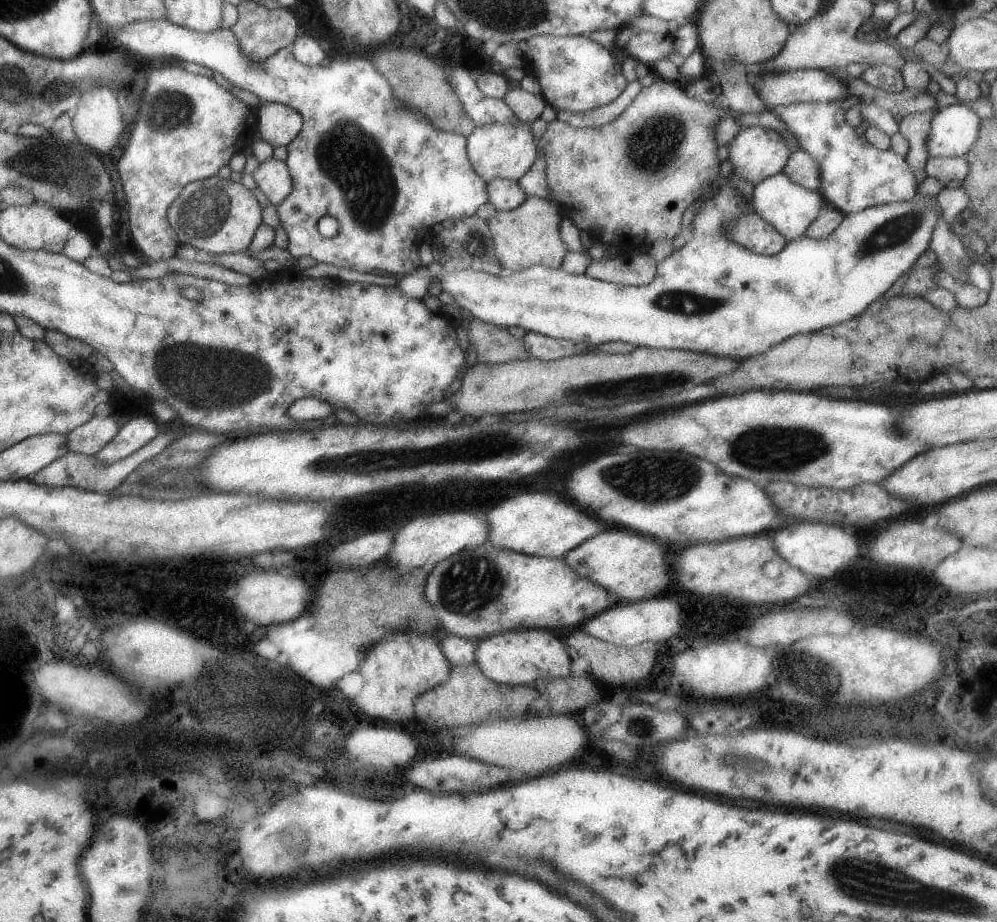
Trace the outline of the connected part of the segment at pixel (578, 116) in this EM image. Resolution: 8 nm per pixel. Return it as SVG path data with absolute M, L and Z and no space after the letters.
M635 79L627 88L619 94L615 100L598 106L587 112L569 112L566 110L556 110L556 119L563 121L573 128L595 128L599 125L611 122L616 116L619 116L635 100L635 96L641 92L642 86L638 79Z

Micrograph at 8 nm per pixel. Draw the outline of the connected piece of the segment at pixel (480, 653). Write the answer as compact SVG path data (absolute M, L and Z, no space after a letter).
M519 630L485 637L475 643L474 663L487 680L497 684L529 685L537 678L566 677L570 674L571 659L565 652L565 642L554 638L547 630Z

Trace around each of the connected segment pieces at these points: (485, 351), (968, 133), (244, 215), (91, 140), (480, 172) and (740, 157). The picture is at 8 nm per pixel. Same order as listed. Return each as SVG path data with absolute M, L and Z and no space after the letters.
M471 317L467 338L475 346L479 363L493 364L529 359L522 339L515 339L507 329L487 324L483 320Z
M956 100L937 109L925 140L928 156L963 157L973 146L981 121L970 107Z
M216 174L203 180L186 184L167 209L166 218L169 226L177 234L180 244L187 244L209 254L227 254L227 252L246 252L251 238L261 222L261 207L255 196L240 182L221 179Z
M95 86L92 91L83 93L71 118L79 143L99 154L107 154L125 132L115 94L105 86Z
M519 120L513 124L507 124L507 126L500 124L476 125L473 132L466 136L466 142L469 164L475 174L485 183L495 179L519 180L539 156L535 138L531 136L530 123Z
M749 126L739 128L739 132L733 136L733 140L727 144L727 162L731 164L733 175L739 176L741 180L753 184L765 180L765 178L781 173L787 158L789 158L789 148L781 134L765 128L765 126Z

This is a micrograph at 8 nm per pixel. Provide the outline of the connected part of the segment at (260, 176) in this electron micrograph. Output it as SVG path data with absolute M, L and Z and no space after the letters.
M268 158L259 163L252 177L256 187L273 206L279 204L291 192L292 180L285 161Z

